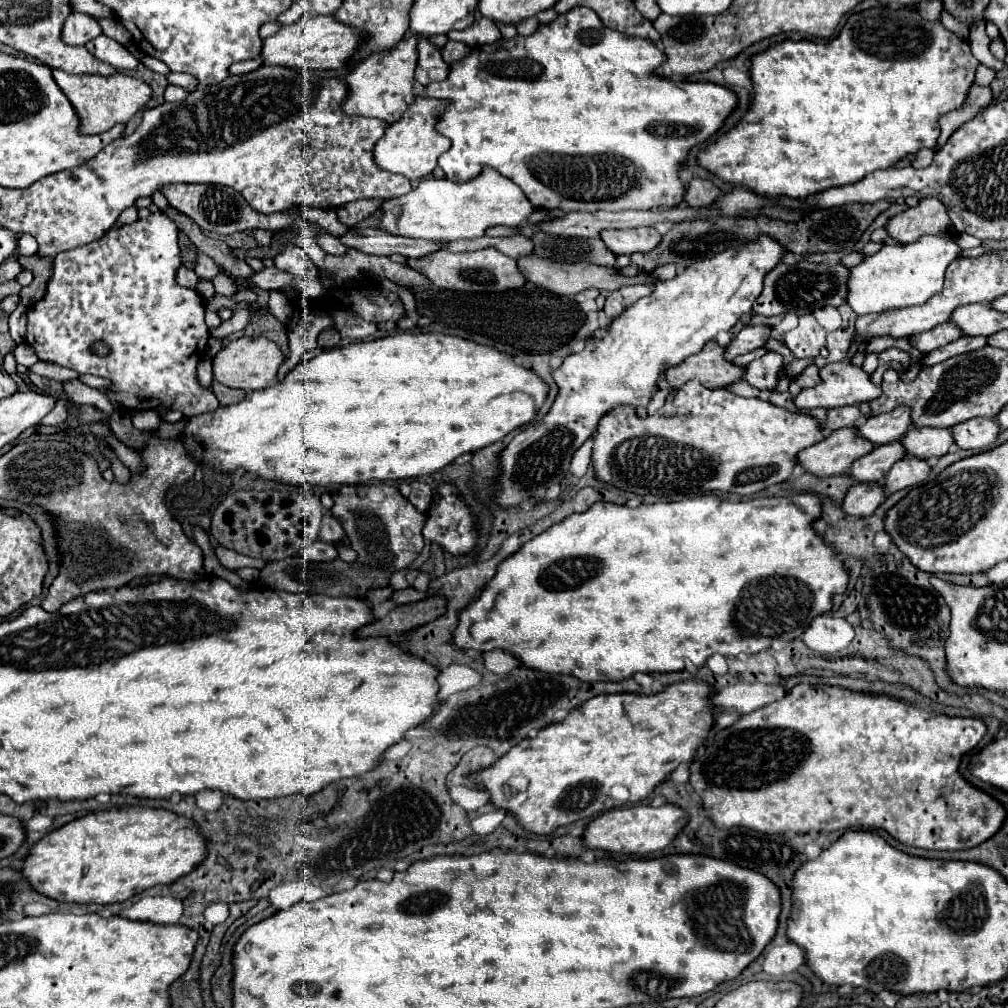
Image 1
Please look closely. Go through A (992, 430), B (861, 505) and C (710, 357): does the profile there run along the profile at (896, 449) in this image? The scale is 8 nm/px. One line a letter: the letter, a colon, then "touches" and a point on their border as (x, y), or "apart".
A: apart
B: touches (869, 481)
C: apart

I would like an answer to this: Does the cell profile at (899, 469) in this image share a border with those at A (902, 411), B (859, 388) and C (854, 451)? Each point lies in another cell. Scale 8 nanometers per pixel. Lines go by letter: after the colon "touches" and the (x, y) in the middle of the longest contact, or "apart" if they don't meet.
A: apart
B: apart
C: apart

